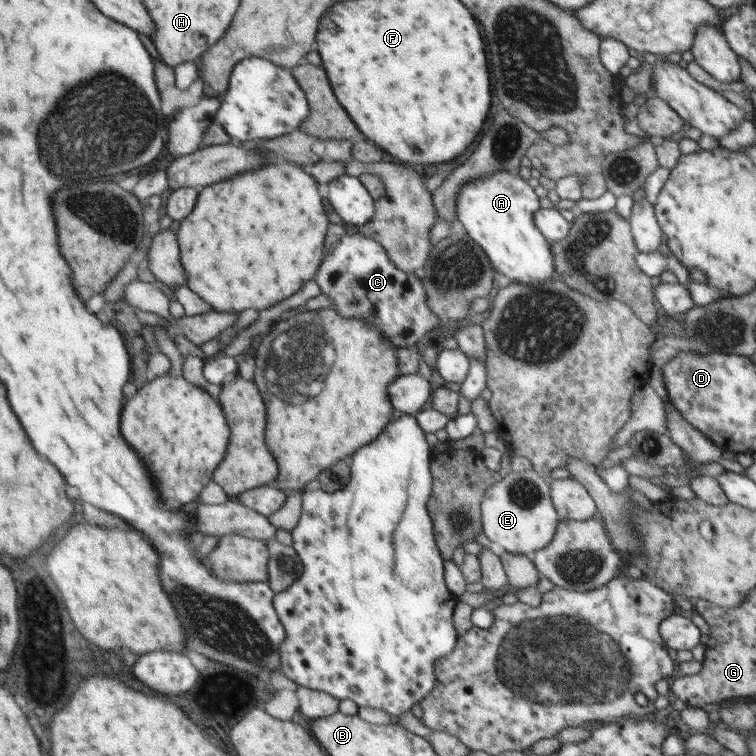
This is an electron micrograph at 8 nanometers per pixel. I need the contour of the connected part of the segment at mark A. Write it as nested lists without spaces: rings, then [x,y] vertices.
[[[506,170],[462,184],[456,198],[456,218],[490,258],[495,272],[526,286],[536,286],[557,276],[551,242],[538,232],[534,224],[534,212],[538,209],[540,201],[534,189],[518,172]]]

